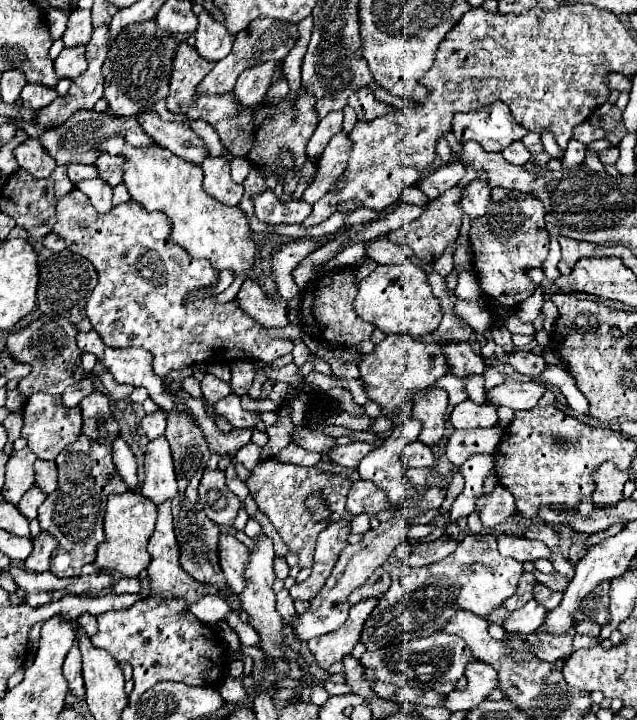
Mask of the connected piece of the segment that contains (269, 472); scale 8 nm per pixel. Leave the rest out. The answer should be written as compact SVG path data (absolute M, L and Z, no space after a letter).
M267 458L251 470L247 484L249 484L249 490L251 490L259 510L271 520L271 524L277 528L277 532L281 534L281 538L289 546L289 550L299 554L301 572L297 576L297 582L303 582L311 574L317 536L327 526L327 522L313 520L313 512L305 506L305 500L309 494L319 494L319 496L323 496L325 504L329 506L329 502L331 502L329 496L347 496L353 482L345 474L329 474L319 468L303 468L303 466L295 466L295 464L283 464L277 458Z

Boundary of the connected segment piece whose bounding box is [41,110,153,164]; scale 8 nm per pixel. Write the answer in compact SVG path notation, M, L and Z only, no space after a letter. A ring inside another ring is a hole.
M79 110L61 126L61 132L47 130L41 136L41 144L45 144L45 150L55 158L57 164L95 164L99 154L93 152L93 146L105 138L111 138L113 134L125 134L125 140L129 146L149 146L153 142L145 132L143 132L145 138L139 136L141 130L135 118L117 118L117 116L111 116L109 112Z

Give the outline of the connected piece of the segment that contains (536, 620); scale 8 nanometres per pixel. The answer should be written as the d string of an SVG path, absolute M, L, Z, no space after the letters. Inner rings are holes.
M529 600L523 608L513 610L507 620L503 622L505 632L521 632L521 634L531 634L535 632L543 622L545 622L547 610L541 608L539 602Z

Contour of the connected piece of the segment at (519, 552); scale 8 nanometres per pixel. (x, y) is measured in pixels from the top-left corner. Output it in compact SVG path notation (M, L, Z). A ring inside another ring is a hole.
M499 534L497 542L499 542L501 556L515 558L517 562L525 562L525 560L535 562L537 558L549 558L549 554L551 554L549 548L539 540L529 540L529 538L511 536L511 534Z

